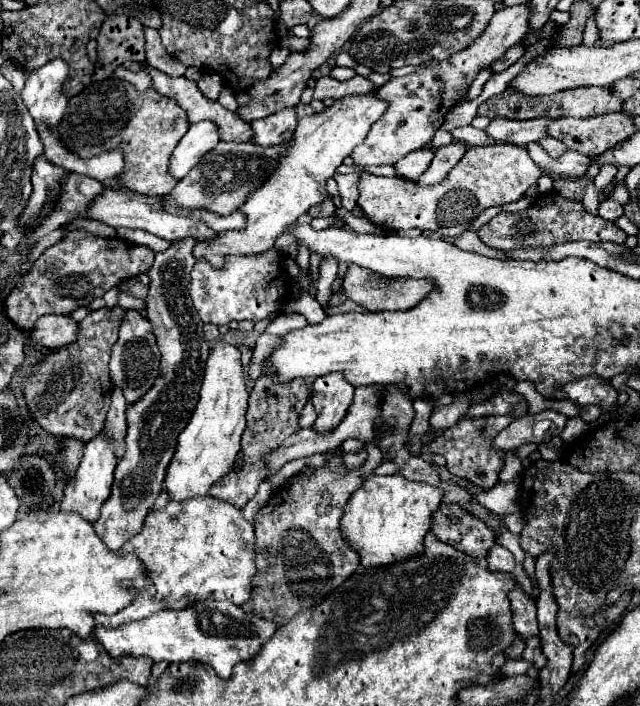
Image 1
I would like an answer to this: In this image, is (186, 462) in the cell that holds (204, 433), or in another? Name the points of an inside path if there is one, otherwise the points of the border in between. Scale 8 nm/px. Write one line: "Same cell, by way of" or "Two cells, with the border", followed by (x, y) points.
Same cell, by way of (195, 448)

